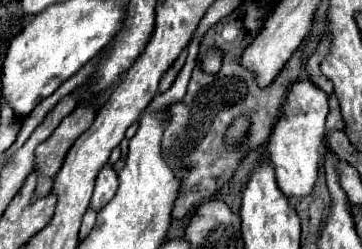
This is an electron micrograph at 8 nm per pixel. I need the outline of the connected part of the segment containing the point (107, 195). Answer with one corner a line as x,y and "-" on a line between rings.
107,163
107,167
101,169
101,173
99,173
97,181
95,181
91,209
101,211
115,197
115,191
117,191
117,173
113,171
113,165

